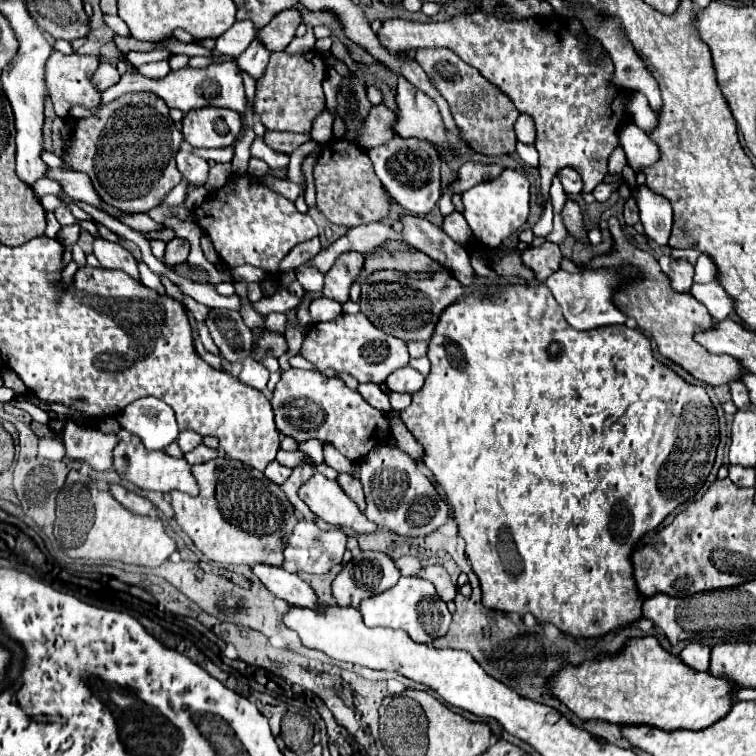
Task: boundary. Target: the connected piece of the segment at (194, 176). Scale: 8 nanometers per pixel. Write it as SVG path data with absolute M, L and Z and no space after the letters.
M184 141L180 151L176 153L176 163L178 163L178 171L184 175L184 179L192 185L206 185L208 181L208 163L200 157L196 157L192 151L192 147Z

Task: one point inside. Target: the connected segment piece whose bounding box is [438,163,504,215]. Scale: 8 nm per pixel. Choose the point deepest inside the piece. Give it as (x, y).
(470, 174)

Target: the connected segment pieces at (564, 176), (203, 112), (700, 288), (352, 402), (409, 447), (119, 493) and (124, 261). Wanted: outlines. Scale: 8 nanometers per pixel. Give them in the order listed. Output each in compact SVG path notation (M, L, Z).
M563 168L559 173L559 178L566 194L581 193L583 182L580 174L574 168Z
M192 109L182 119L184 139L192 147L230 147L242 129L240 113L232 109Z
M706 283L706 285L692 285L690 291L700 303L706 305L708 313L714 321L724 321L734 311L734 299L720 287L720 283Z
M290 369L284 371L276 389L272 393L272 409L276 415L276 425L282 435L290 435L296 441L320 439L330 441L344 457L350 461L360 461L378 443L386 441L390 435L392 417L400 417L400 411L378 411L368 405L358 391L352 391L344 381L336 377L326 377L318 371Z
M394 421L392 423L392 433L394 433L394 439L396 439L396 445L398 449L402 449L404 453L408 453L416 463L422 463L422 447L418 445L418 441L412 437L412 433L402 425L402 421Z
M110 485L110 493L114 495L114 499L116 499L118 503L122 503L122 505L124 505L126 509L130 509L132 513L148 515L148 513L154 509L154 505L152 505L150 499L146 499L146 497L142 497L142 495L136 495L136 493L132 493L132 491L126 491L126 489L120 487L120 485Z
M96 237L92 245L94 245L94 255L96 255L96 259L100 261L102 267L120 269L120 271L132 275L134 279L138 279L136 259L120 243L112 243L112 241L106 241L102 237Z

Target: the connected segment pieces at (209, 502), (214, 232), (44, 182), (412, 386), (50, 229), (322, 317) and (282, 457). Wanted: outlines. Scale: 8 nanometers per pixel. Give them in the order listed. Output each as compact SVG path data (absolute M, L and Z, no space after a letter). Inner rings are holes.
M212 459L192 465L192 475L200 493L196 497L172 491L172 507L182 531L194 541L210 561L216 563L268 563L282 565L284 539L296 525L294 507L284 497L282 489L266 479L262 471L236 463L232 459Z
M242 175L236 179L234 189L230 193L214 191L206 197L206 201L194 209L196 223L208 233L218 255L232 269L244 263L264 269L270 277L278 275L280 259L302 241L308 241L318 235L314 219L296 209L296 205L282 197L276 191L270 191L256 177ZM230 223L230 225L228 225ZM294 223L294 225L292 225Z
M47 177L40 178L36 181L32 186L32 189L39 198L47 194L60 195L64 193L59 182Z
M408 365L402 367L400 371L394 371L386 379L386 387L390 391L398 391L398 393L410 393L410 395L414 395L414 393L418 393L422 389L422 385L424 385L424 377L416 369L412 369Z
M46 212L46 224L44 235L46 237L56 238L61 225L58 223L53 212Z
M320 297L320 299L316 299L316 301L310 303L308 311L310 311L310 315L312 315L314 321L332 321L336 315L342 313L342 305L336 303L336 301L332 301L332 299Z
M278 451L278 455L276 455L276 459L280 461L280 463L284 463L286 467L296 467L296 465L300 465L302 461L306 461L308 459L308 455L304 453L304 451Z

